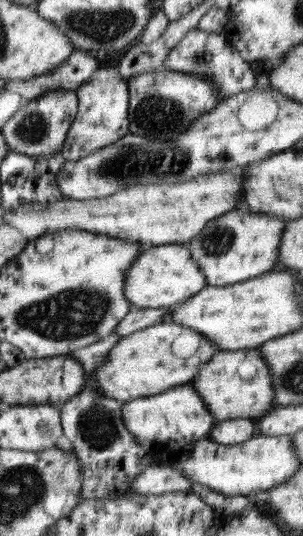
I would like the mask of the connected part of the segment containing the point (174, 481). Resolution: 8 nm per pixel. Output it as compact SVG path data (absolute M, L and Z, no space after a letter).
M149 466L136 480L130 484L130 494L154 496L164 493L190 493L192 483L175 467Z

